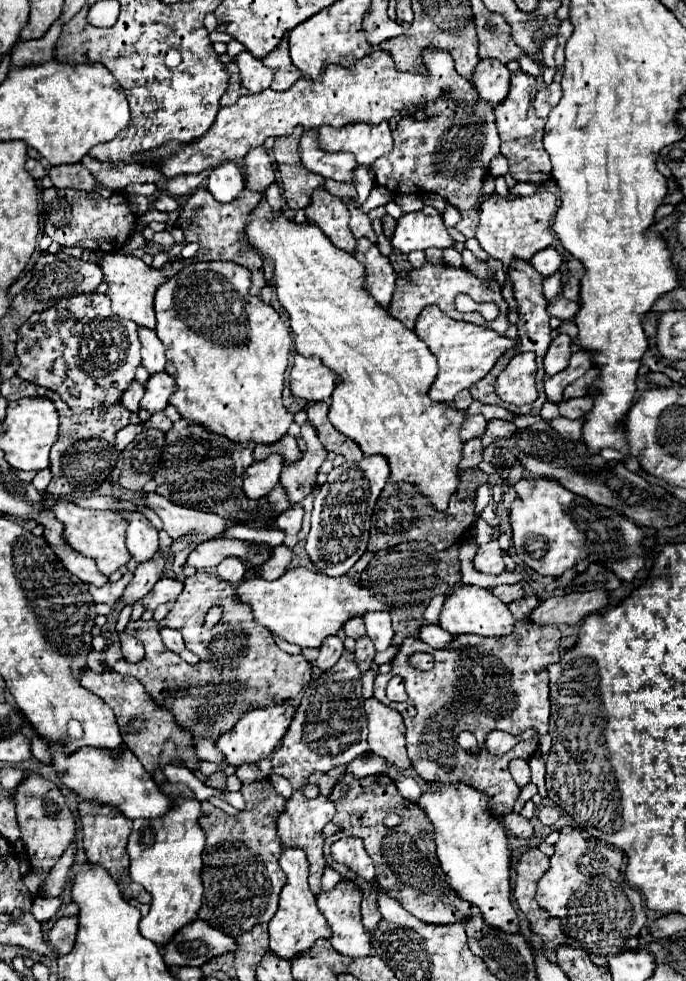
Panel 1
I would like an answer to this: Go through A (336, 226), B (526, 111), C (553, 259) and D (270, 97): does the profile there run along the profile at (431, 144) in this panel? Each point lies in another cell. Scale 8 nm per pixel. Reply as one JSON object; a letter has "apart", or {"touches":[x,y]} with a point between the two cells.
{"A":"apart","B":{"touches":[496,129]},"C":"apart","D":{"touches":[428,103]}}

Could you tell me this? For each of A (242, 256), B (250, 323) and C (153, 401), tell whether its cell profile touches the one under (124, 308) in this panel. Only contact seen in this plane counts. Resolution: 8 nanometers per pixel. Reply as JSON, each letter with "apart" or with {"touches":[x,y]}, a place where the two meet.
{"A":"apart","B":{"touches":[153,300]},"C":"apart"}

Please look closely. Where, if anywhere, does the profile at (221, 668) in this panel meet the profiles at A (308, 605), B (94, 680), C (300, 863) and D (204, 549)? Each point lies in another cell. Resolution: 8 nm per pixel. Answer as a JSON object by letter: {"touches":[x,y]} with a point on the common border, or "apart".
{"A":{"touches":[251,612]},"B":{"touches":[154,701]},"C":"apart","D":{"touches":[205,570]}}

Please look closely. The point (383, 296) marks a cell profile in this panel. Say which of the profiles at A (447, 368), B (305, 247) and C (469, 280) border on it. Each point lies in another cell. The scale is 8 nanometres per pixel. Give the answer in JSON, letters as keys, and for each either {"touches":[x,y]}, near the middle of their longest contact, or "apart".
{"A":"apart","B":{"touches":[363,283]},"C":{"touches":[393,292]}}

